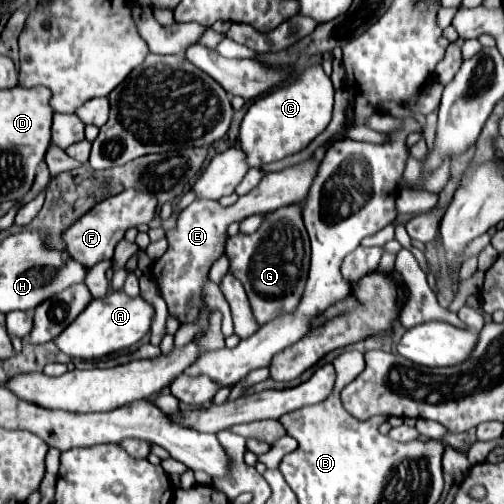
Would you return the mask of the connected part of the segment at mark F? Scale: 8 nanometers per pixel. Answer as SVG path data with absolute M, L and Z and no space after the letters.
M125 189L119 195L107 197L65 231L63 235L65 249L73 259L85 263L85 267L93 267L101 259L111 259L115 245L123 239L125 231L139 223L149 223L155 215L155 207L157 207L157 201L151 195L145 195L135 189Z

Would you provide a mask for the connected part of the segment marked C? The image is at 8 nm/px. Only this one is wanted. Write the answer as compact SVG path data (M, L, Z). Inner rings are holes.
M309 65L291 81L281 83L267 95L255 99L241 123L239 145L249 167L261 167L305 149L331 121L333 83L321 65Z

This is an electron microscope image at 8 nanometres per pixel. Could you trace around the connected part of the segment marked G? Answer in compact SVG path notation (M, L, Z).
M299 203L267 213L263 225L251 235L237 233L235 237L229 237L225 243L225 253L231 261L229 271L241 279L247 291L253 317L259 327L295 311L303 297L311 257L309 237L301 219Z

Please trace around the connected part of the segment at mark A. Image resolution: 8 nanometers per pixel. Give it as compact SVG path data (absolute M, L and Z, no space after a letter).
M109 291L105 297L93 299L79 317L57 337L55 345L67 353L69 357L79 359L99 359L103 355L127 349L135 343L139 343L153 323L155 309L149 301L145 301L141 295L131 297L125 291Z

